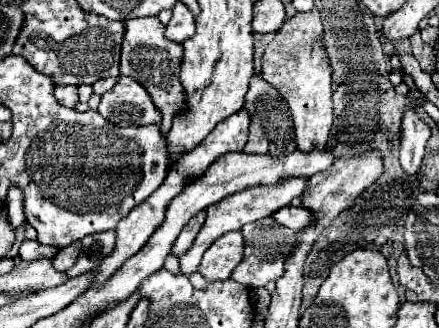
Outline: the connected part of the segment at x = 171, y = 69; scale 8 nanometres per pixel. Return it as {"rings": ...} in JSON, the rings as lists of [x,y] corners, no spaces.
{"rings":[[[155,16],[145,18],[145,20],[127,20],[125,24],[127,24],[127,32],[125,32],[123,50],[121,50],[121,76],[133,78],[149,92],[153,104],[163,114],[159,130],[163,136],[167,136],[173,126],[173,118],[187,110],[185,90],[179,80],[183,46],[177,42],[171,42],[163,36],[165,26]]]}

